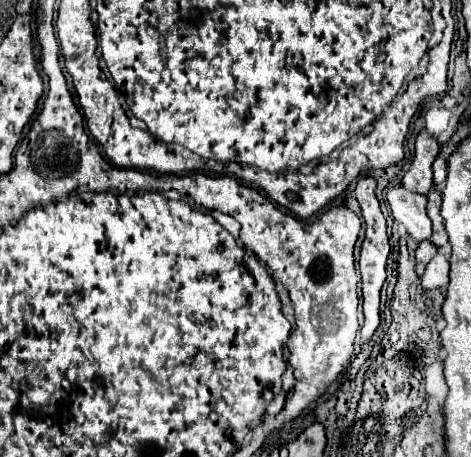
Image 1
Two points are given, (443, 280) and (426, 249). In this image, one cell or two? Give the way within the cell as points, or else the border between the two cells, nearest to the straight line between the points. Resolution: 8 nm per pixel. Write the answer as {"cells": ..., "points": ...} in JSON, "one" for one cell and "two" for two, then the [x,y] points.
{"cells":"two","points":[[420,277],[425,273],[425,268],[427,267],[427,264],[429,264],[429,262],[432,260],[432,257],[438,252]]}

